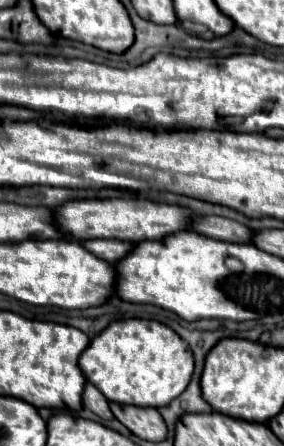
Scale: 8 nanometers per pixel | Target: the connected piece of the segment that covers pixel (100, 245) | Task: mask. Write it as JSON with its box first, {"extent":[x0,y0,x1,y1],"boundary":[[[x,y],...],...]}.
{"extent":[82,240,132,264],"boundary":[[[84,240],[82,246],[94,256],[98,256],[100,260],[106,260],[112,264],[124,258],[132,250],[130,242],[120,242],[120,240]]]}

